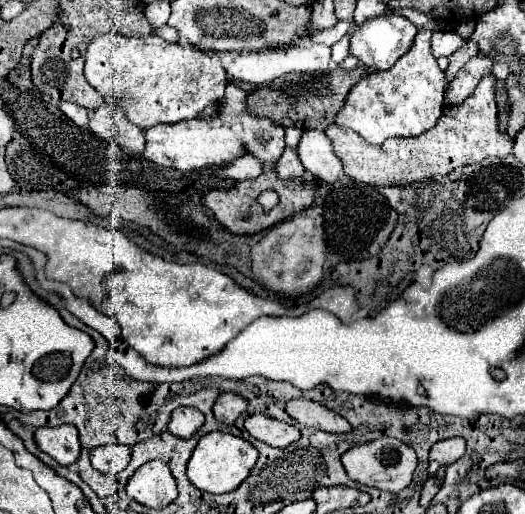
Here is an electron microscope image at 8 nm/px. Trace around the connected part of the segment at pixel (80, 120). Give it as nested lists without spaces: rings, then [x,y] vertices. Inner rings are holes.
[[[62,102],[62,104],[60,104],[60,110],[62,110],[74,124],[78,124],[78,126],[82,126],[82,128],[88,126],[88,110],[86,110],[86,108],[82,108],[82,106],[74,104],[74,102]]]

